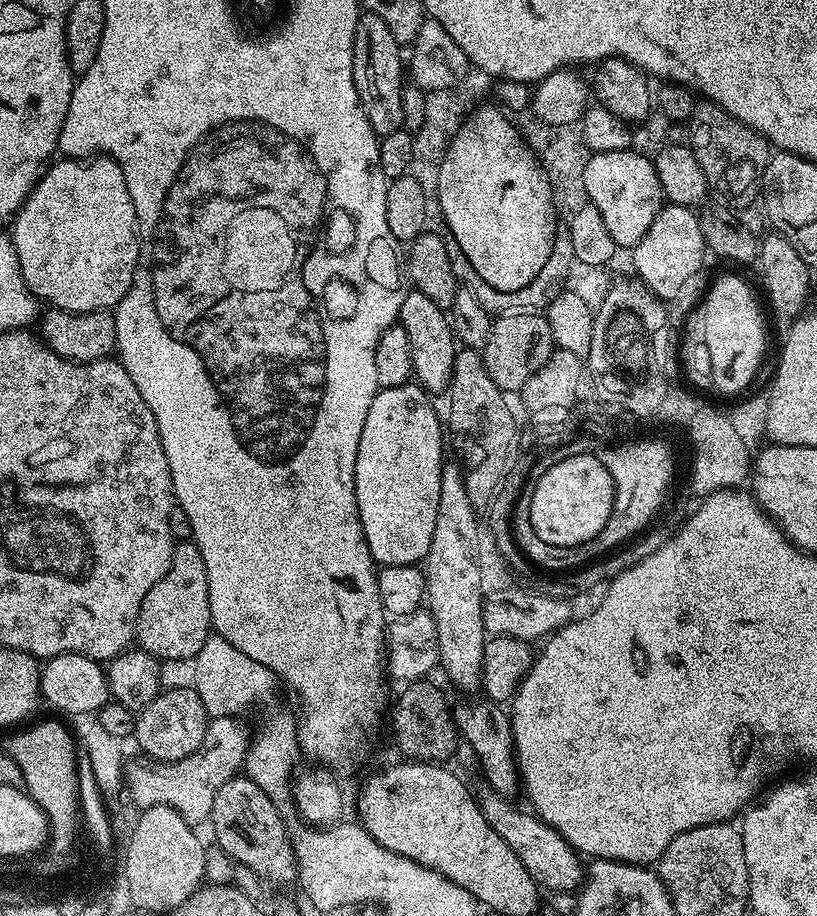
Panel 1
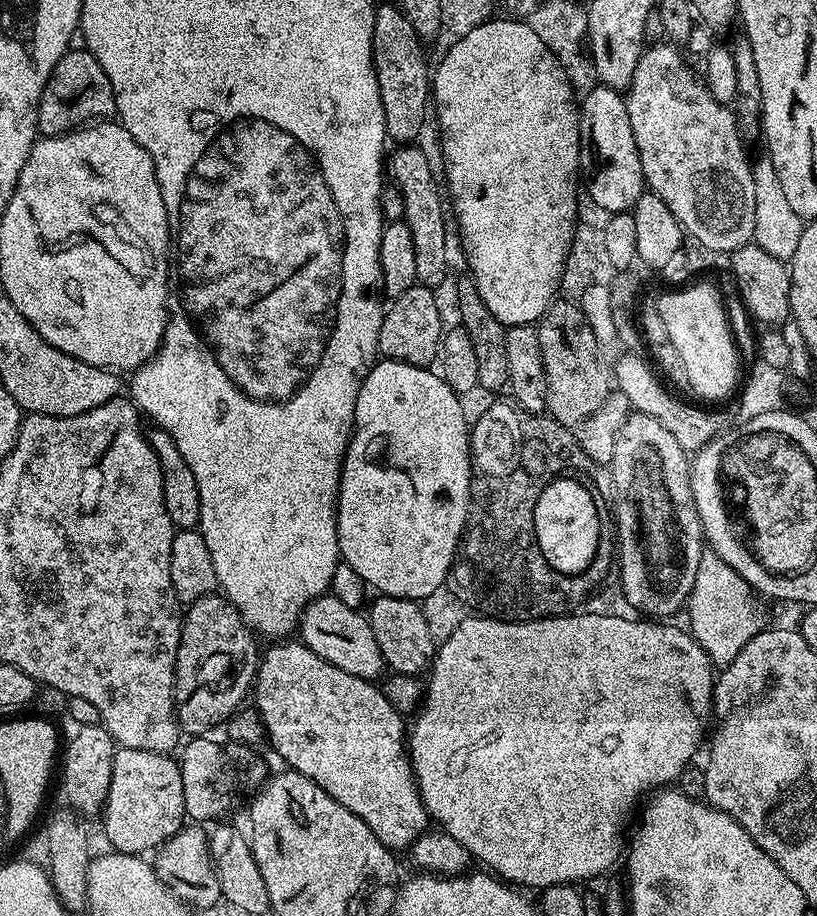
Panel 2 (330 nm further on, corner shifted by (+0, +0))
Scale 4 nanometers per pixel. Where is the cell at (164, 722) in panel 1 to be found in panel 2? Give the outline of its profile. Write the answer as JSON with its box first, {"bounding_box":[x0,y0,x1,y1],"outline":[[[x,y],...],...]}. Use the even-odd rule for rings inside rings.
{"bounding_box":[102,747,186,854],"outline":[[[117,747],[113,754],[113,774],[110,777],[109,794],[102,811],[103,818],[104,836],[112,843],[109,845],[115,851],[148,854],[151,848],[159,849],[186,824],[179,763],[171,755],[163,752]]]}

